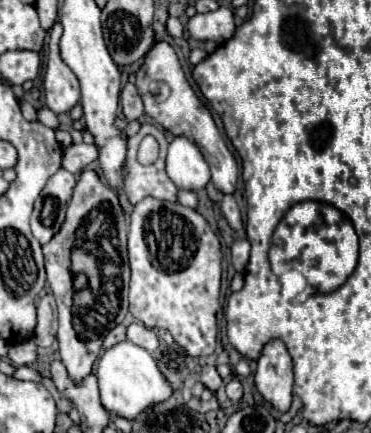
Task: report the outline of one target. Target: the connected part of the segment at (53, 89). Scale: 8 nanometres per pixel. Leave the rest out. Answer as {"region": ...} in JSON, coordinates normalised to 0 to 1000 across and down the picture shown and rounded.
{"region":[[[148,51],[132,74],[132,129],[127,129],[127,162],[116,180],[121,236],[127,249],[143,254],[148,263],[186,259],[213,236],[213,185],[159,129],[164,74],[170,60]]]}

